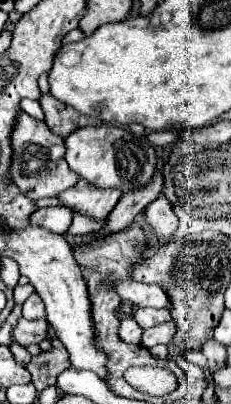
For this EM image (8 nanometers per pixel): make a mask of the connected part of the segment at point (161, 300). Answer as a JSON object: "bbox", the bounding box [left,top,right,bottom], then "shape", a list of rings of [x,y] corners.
{"bbox":[112,280,172,308],"shape":[[[118,280],[112,284],[114,292],[122,298],[122,302],[132,302],[134,306],[148,306],[148,308],[172,308],[168,294],[158,284],[142,284],[134,280]]]}

